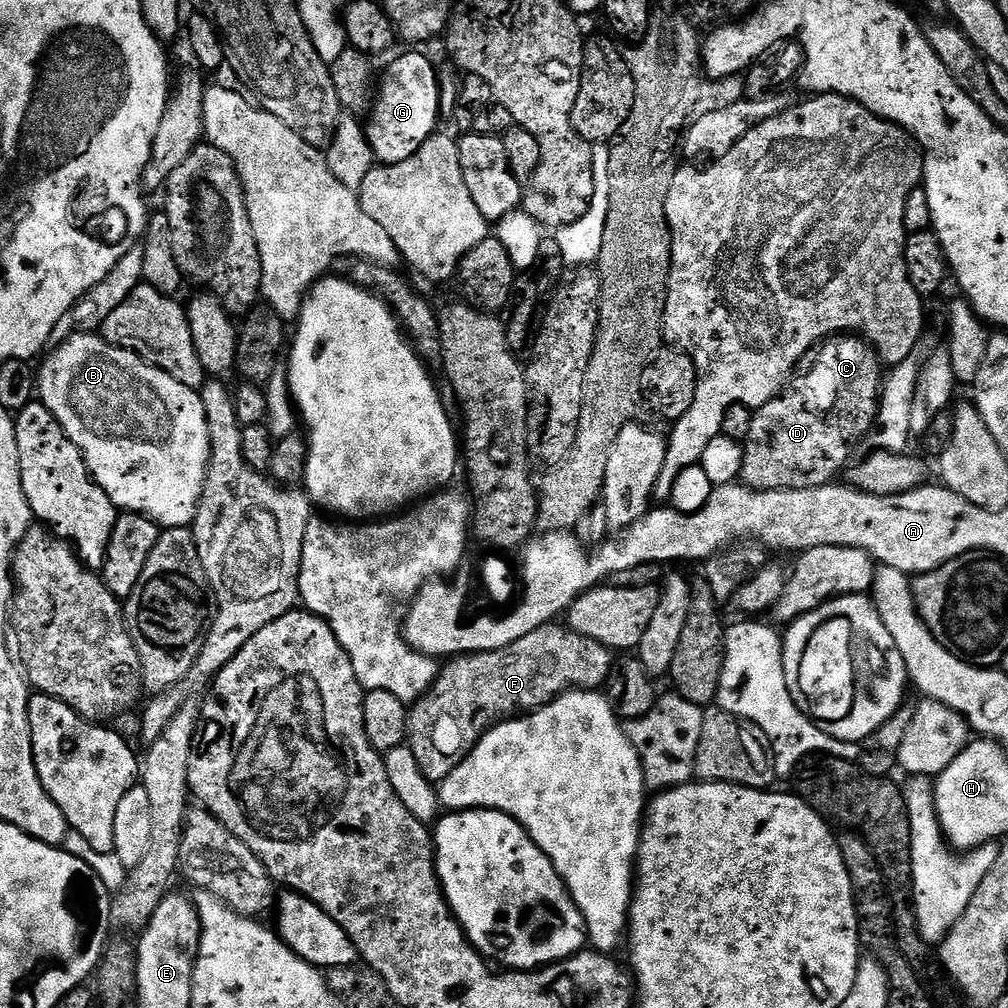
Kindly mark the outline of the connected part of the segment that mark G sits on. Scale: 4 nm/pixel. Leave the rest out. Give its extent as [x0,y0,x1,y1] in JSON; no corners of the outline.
[366,50,441,165]

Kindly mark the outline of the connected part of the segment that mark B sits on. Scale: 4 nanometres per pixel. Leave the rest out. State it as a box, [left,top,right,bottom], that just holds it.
[38,334,211,529]

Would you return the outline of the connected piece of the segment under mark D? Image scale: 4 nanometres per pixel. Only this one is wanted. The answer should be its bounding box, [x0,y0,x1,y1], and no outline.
[740,392,856,492]

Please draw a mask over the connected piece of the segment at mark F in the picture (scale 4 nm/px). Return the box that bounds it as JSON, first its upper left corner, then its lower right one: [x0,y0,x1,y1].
[407,622,613,782]

